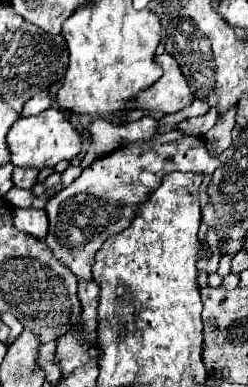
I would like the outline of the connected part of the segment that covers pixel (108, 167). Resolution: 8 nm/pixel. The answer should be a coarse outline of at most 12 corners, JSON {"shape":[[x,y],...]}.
{"shape":[[179,129],[127,143],[47,203],[45,245],[91,281],[97,249],[129,227],[171,171],[219,165],[205,137]]}

